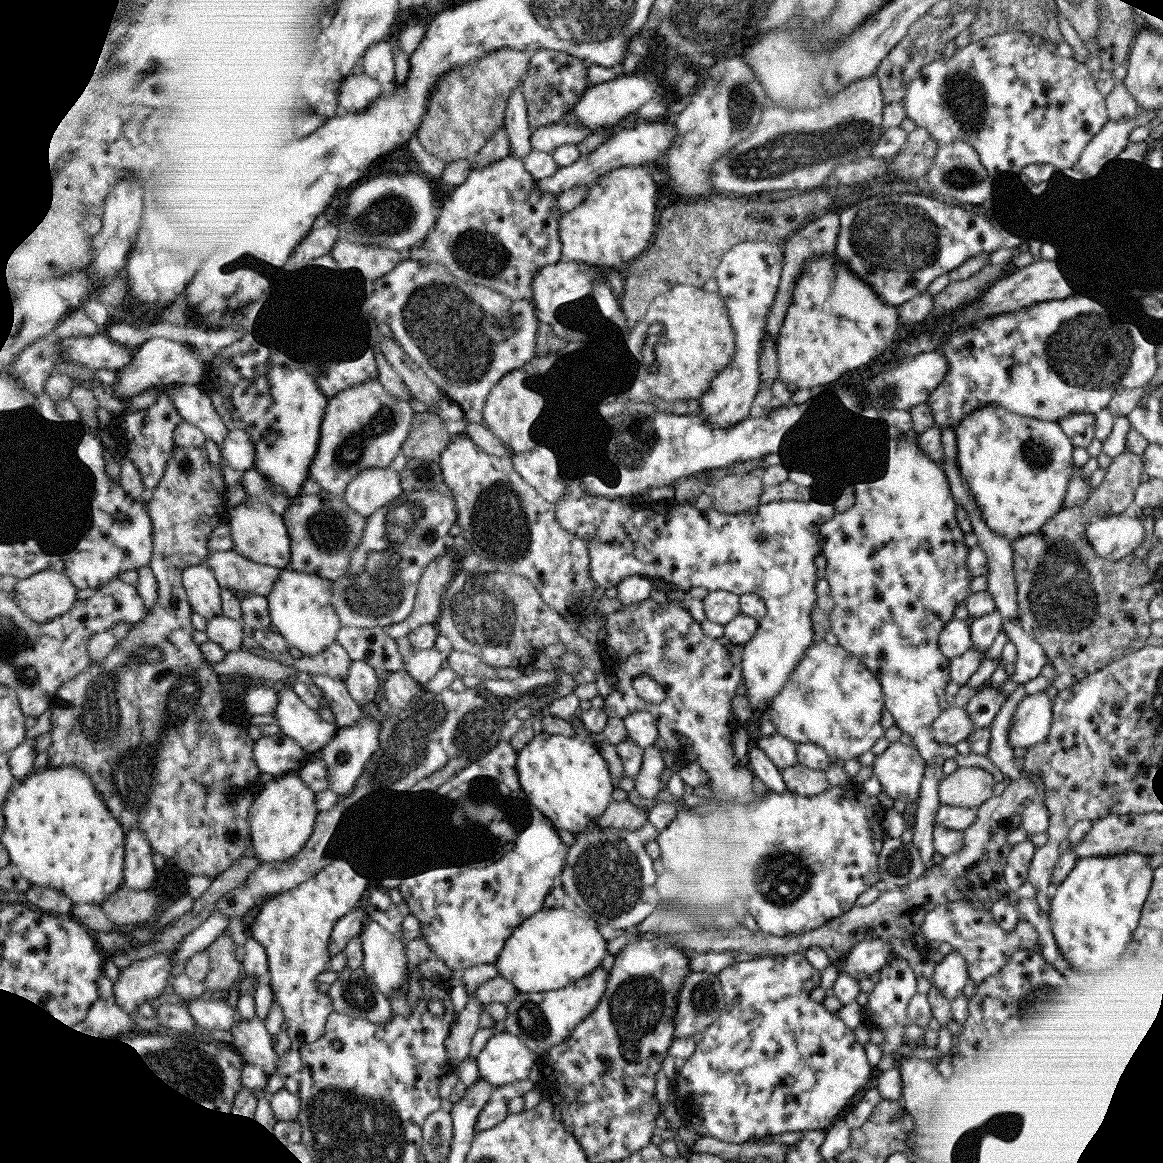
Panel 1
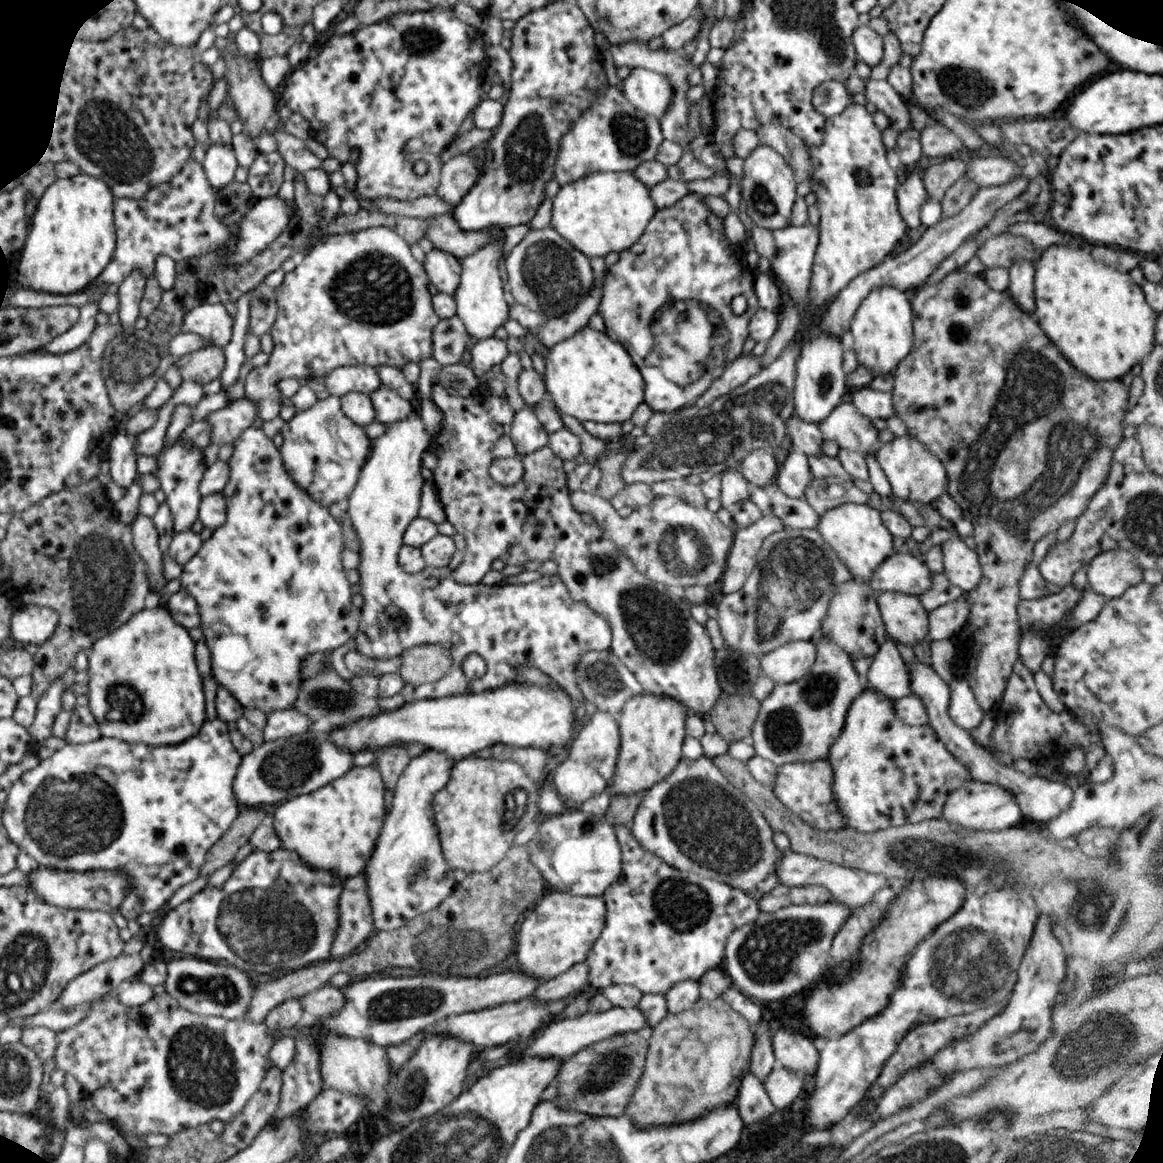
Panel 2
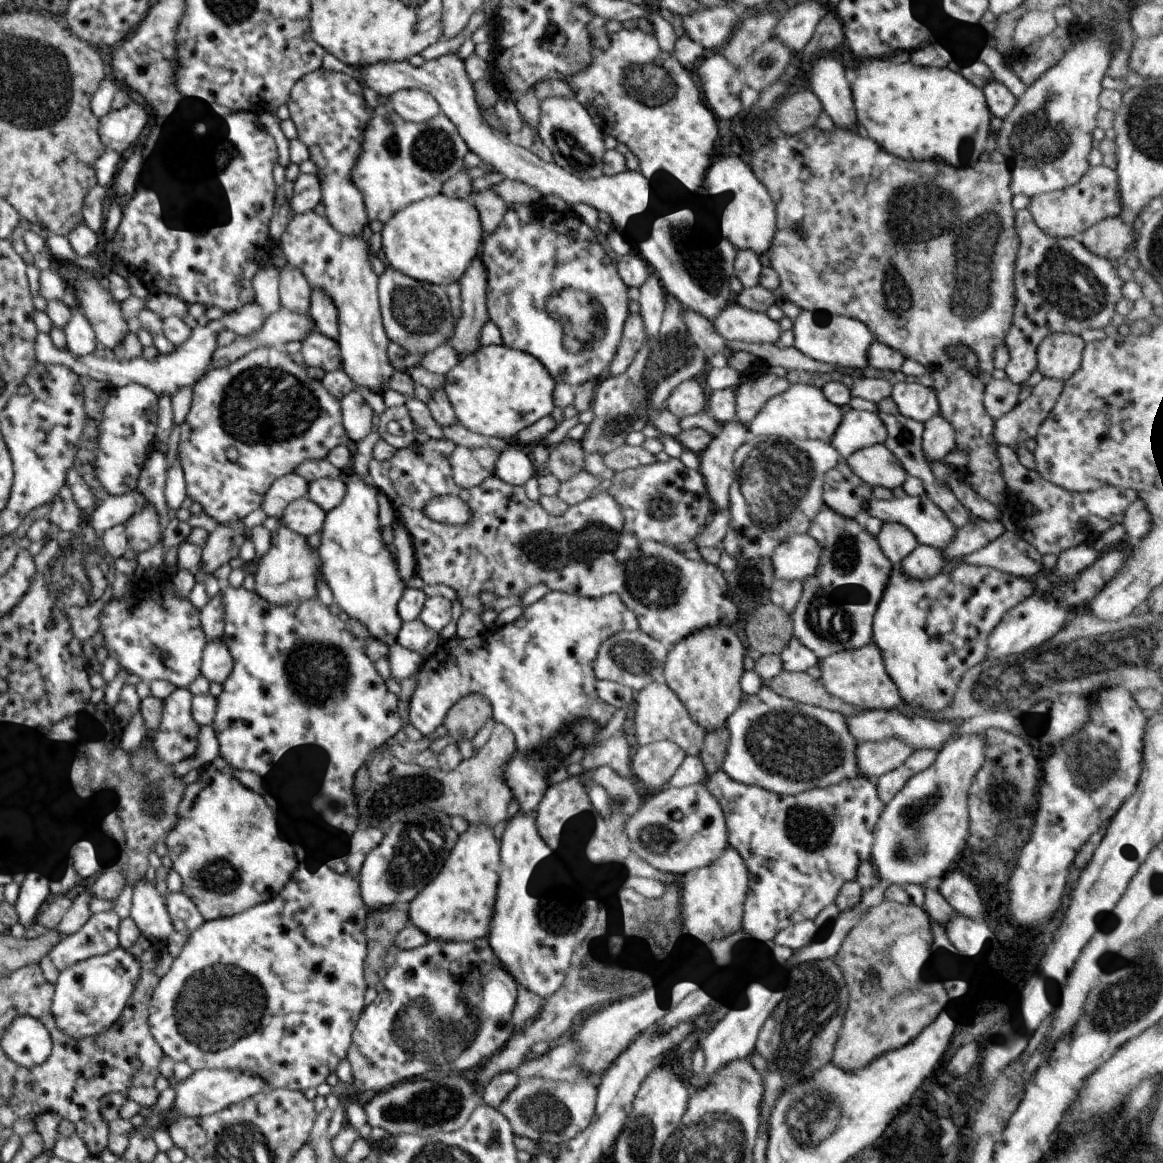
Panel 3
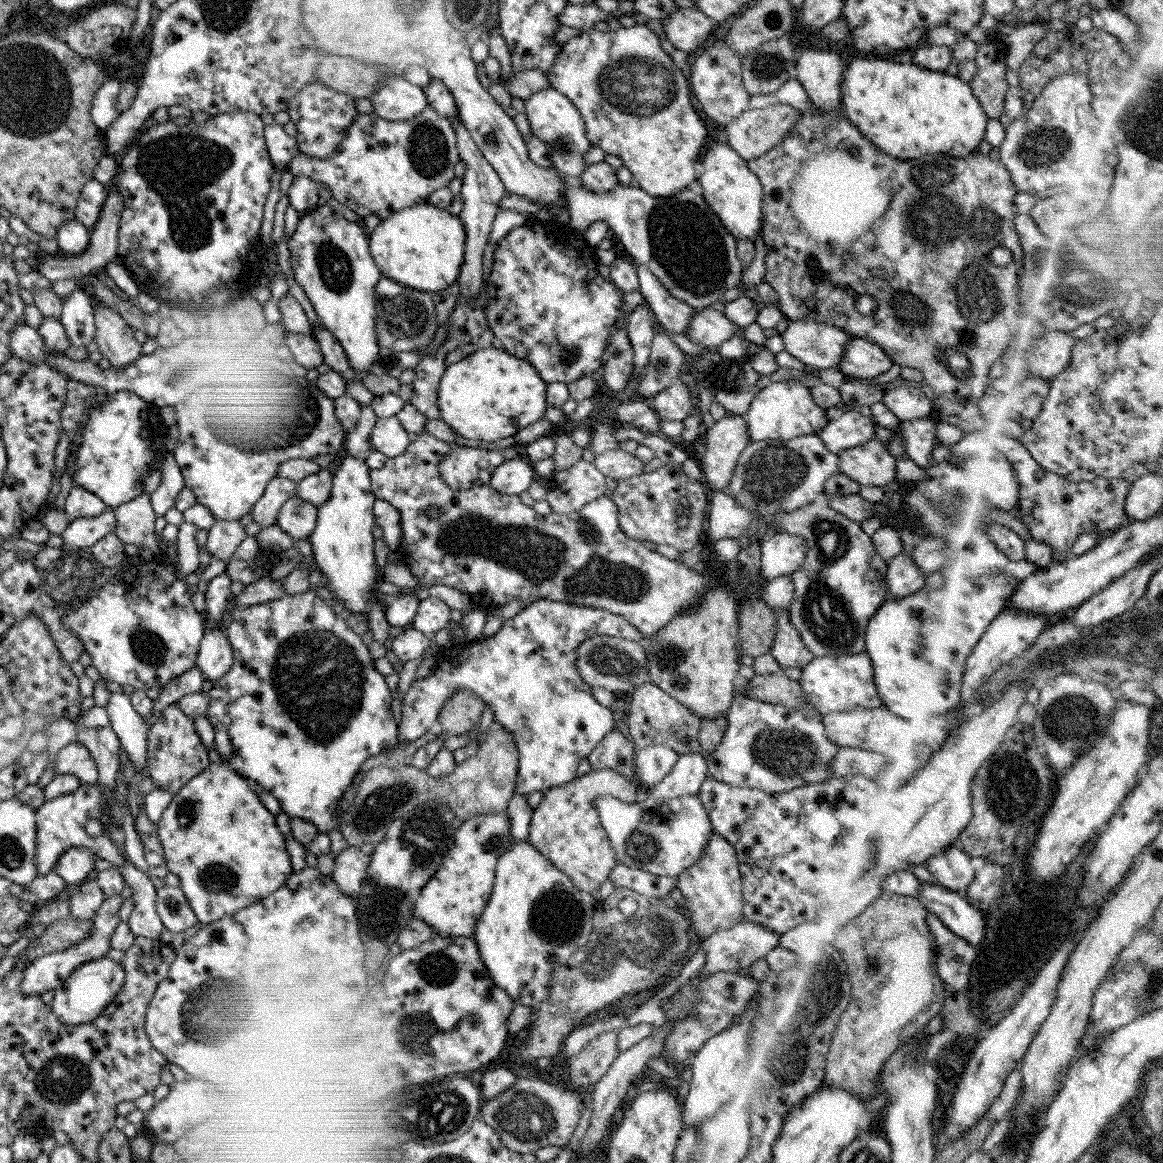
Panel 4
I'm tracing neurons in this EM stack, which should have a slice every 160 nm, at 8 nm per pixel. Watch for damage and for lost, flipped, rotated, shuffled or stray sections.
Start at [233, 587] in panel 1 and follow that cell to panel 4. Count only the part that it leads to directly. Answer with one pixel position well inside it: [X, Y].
[855, 429]

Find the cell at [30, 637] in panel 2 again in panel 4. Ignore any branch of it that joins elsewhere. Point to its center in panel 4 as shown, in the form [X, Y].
[74, 867]

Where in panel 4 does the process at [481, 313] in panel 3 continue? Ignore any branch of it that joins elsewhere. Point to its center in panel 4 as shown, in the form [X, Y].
[482, 190]

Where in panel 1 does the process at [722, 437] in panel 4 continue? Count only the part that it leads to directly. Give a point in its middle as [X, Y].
[431, 585]

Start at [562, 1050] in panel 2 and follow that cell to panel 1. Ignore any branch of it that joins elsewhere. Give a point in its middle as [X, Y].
[546, 137]

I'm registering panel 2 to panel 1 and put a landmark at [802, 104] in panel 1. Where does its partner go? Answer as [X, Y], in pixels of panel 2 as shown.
[362, 1060]

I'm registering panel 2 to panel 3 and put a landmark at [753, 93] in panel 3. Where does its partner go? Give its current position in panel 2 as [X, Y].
[944, 212]

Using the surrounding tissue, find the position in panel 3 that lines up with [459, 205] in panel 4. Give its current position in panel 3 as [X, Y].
[462, 198]

